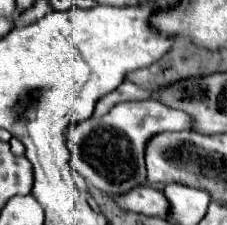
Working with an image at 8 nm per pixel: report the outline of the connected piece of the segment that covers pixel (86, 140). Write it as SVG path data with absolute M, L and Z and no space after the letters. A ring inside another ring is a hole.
M158 99L130 101L112 107L112 111L100 119L86 119L84 123L74 123L68 129L68 149L72 153L70 165L74 173L84 177L96 189L104 193L126 193L132 187L146 183L144 167L144 143L156 131L182 131L192 129L192 115L172 109Z

